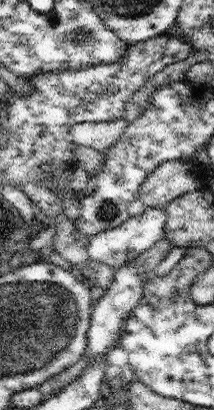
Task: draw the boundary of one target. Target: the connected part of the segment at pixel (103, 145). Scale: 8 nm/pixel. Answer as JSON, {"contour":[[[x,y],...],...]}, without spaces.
{"contour":[[[123,118],[108,122],[90,121],[75,124],[70,129],[70,134],[75,144],[83,144],[105,154],[117,140],[120,140],[128,125],[129,122]]]}

